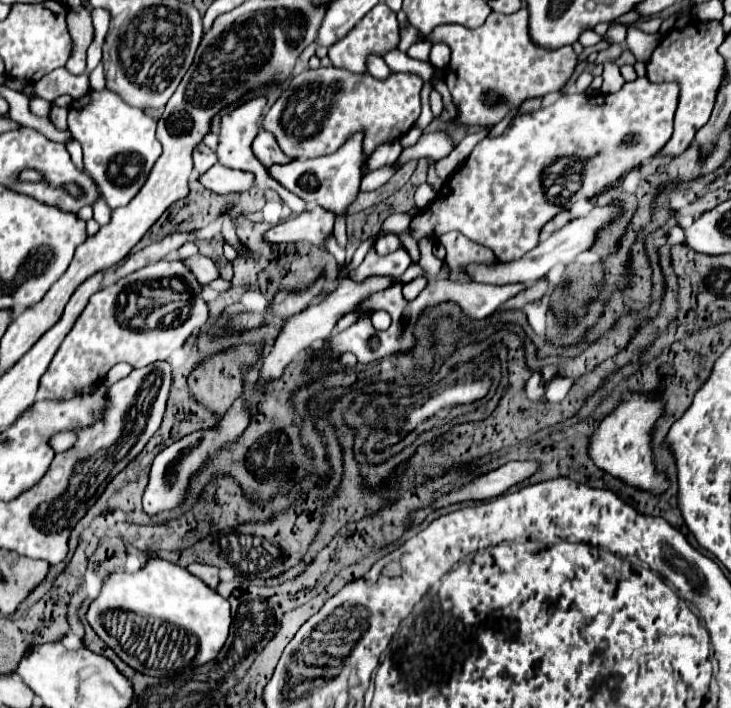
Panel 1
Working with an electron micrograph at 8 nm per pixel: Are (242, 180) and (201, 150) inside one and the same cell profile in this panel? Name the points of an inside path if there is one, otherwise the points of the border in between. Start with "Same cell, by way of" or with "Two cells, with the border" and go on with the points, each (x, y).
Two cells, with the border (196, 176), (202, 176), (204, 173), (206, 173), (206, 171), (208, 171), (208, 169), (210, 169), (210, 167), (213, 167), (217, 162)

